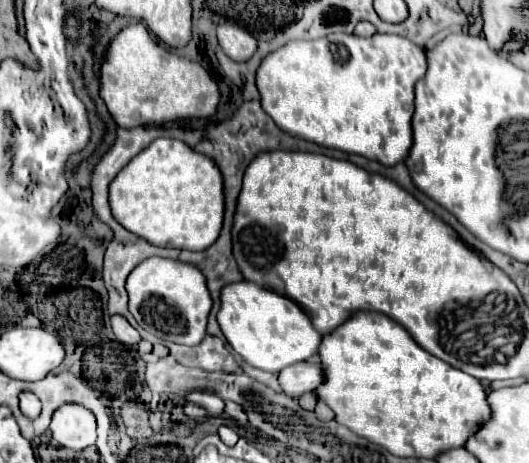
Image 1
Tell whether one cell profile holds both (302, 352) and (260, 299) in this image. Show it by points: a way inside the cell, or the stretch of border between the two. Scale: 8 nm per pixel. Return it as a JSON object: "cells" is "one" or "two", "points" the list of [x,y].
{"cells":"one","points":[[273,341]]}

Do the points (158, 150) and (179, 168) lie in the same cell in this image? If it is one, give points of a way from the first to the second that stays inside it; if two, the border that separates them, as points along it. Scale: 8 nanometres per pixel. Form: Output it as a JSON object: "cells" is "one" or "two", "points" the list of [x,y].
{"cells":"one","points":[[165,164]]}

